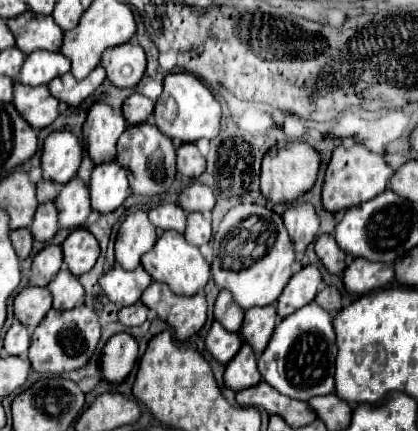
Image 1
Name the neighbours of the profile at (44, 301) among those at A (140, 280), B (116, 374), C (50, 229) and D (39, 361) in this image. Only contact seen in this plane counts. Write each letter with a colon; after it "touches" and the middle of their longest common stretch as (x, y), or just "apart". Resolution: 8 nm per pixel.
A: apart
B: apart
C: apart
D: touches (43, 318)

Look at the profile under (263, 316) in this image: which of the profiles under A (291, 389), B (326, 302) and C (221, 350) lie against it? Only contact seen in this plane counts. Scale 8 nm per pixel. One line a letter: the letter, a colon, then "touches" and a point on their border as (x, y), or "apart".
A: touches (270, 338)
B: apart
C: touches (241, 337)

